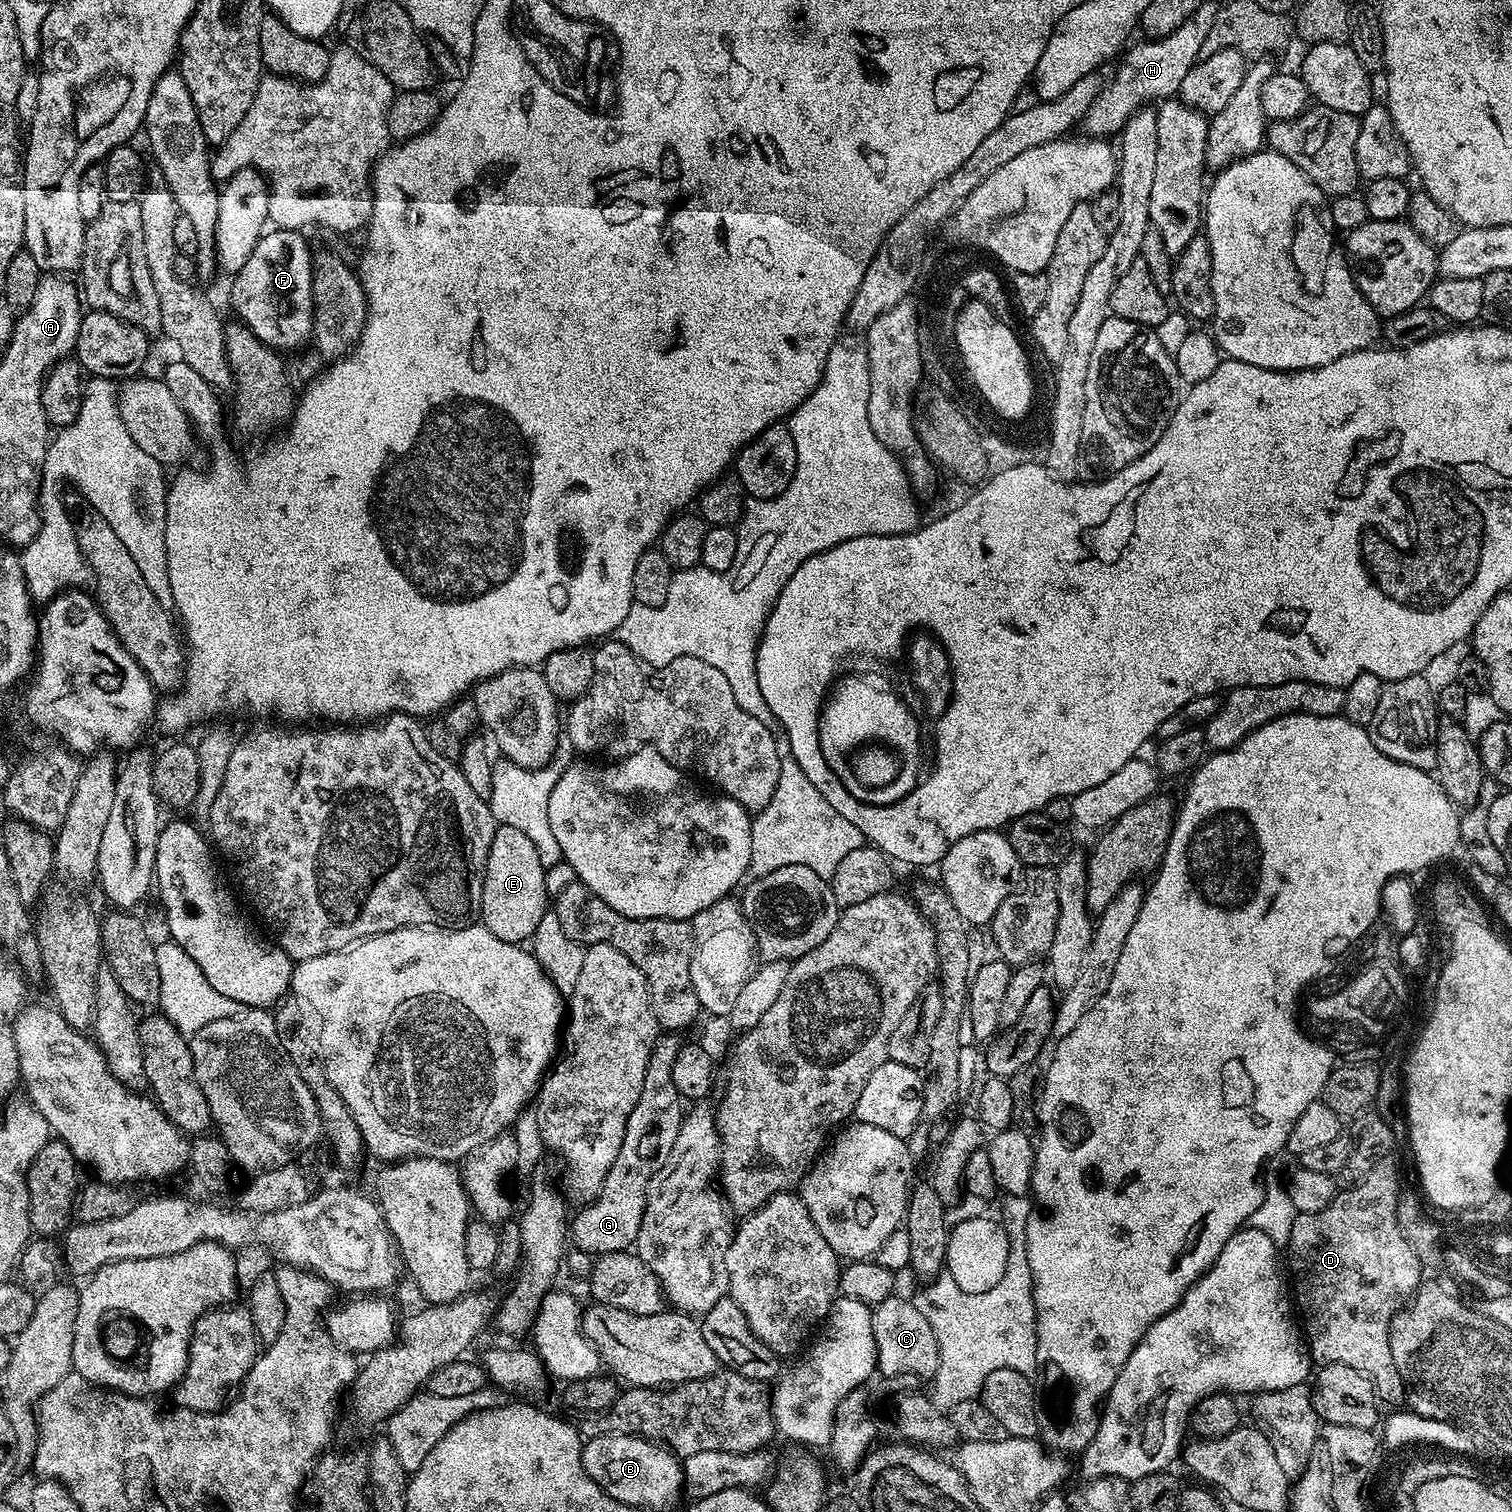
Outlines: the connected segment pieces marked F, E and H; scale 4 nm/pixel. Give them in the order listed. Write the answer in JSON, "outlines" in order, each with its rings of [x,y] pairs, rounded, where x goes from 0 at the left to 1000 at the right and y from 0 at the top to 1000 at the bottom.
{"outlines":[[[[180,152],[175,155],[154,185],[153,204],[159,208],[158,214],[163,215],[173,227],[183,231],[191,230],[194,226],[203,228],[208,222],[208,167],[200,157],[198,153]]],[[[329,546],[319,581],[317,610],[320,614],[332,623],[345,625],[350,622],[364,598],[361,579],[353,557],[340,546]]],[[[792,2],[788,11],[782,15],[776,22],[768,26],[759,26],[757,29],[749,28],[743,35],[743,43],[736,49],[735,53],[734,50],[728,63],[717,77],[716,85],[720,87],[718,88],[722,91],[737,91],[754,71],[777,64],[782,57],[782,52],[787,49],[794,38],[795,28],[798,28],[798,22],[800,22],[800,17],[803,17],[805,7],[805,3]]]]}

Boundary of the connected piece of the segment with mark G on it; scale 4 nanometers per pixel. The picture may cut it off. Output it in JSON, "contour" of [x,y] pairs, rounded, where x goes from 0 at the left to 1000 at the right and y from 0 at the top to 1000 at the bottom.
{"contour":[[[439,684],[435,687],[427,705],[425,724],[414,742],[411,761],[409,761],[409,766],[406,766],[406,771],[403,771],[401,782],[398,782],[398,787],[394,794],[384,798],[382,804],[380,802],[378,805],[378,822],[390,828],[390,831],[416,827],[421,822],[422,813],[425,813],[425,803],[429,797],[429,785],[433,776],[440,769],[443,761],[446,761],[446,753],[448,753],[450,747],[451,726],[446,718],[444,706],[446,700],[448,700],[450,690],[450,686],[447,684]]]}

